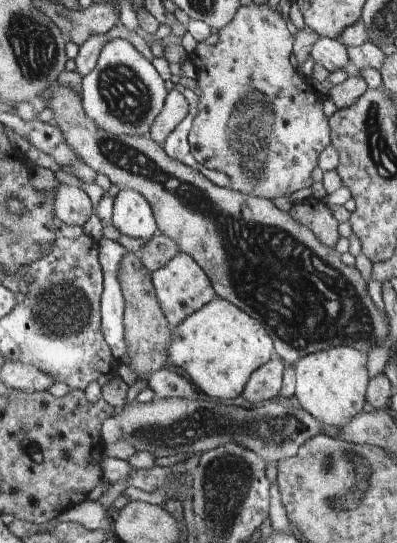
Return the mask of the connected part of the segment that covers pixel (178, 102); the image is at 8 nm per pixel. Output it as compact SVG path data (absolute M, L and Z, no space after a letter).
M172 88L169 98L166 98L165 110L153 123L150 130L150 137L156 142L162 144L178 125L189 115L189 102L180 91Z

